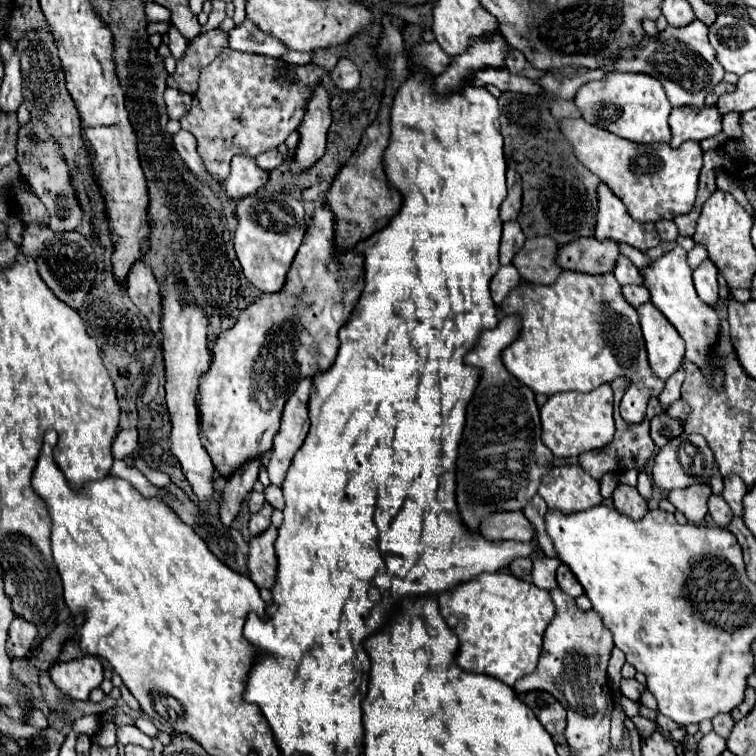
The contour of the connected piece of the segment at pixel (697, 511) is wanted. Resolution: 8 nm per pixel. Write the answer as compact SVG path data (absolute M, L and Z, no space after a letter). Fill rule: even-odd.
M696 485L686 489L676 489L668 493L668 501L684 513L684 517L692 523L700 523L708 513L708 497L710 497L708 485Z

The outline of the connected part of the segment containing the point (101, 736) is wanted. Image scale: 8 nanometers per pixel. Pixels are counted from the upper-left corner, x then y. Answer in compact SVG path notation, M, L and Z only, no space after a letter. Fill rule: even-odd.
M113 722L105 723L99 733L91 738L92 743L98 744L102 747L111 747L116 745L116 728L117 727Z

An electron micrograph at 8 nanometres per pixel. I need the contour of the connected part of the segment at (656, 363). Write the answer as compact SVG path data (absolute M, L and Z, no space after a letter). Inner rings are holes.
M652 303L638 307L638 315L642 325L642 335L646 341L650 369L658 379L666 381L682 365L684 341L674 331L672 323Z

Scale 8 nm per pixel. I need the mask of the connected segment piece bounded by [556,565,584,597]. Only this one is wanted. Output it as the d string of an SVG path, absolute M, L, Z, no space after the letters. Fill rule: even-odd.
M562 565L560 569L558 569L558 587L566 593L566 595L570 595L570 597L580 597L584 591L582 591L582 585L578 583L578 579L572 575L572 571L570 571L570 567L566 567L566 565Z

